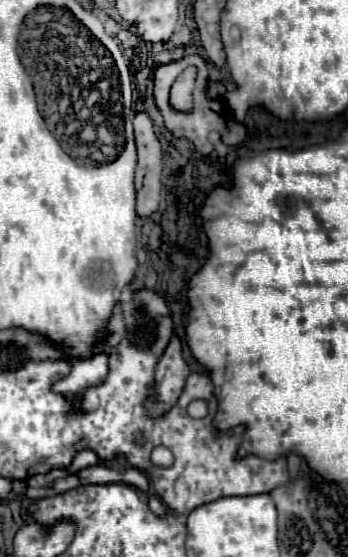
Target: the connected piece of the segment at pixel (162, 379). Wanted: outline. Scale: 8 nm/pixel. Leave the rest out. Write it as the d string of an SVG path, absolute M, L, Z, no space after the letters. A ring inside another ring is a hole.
M174 336L168 350L156 366L156 402L148 402L148 412L152 416L162 416L174 406L184 390L186 378L190 376L190 366L182 358L182 340Z

